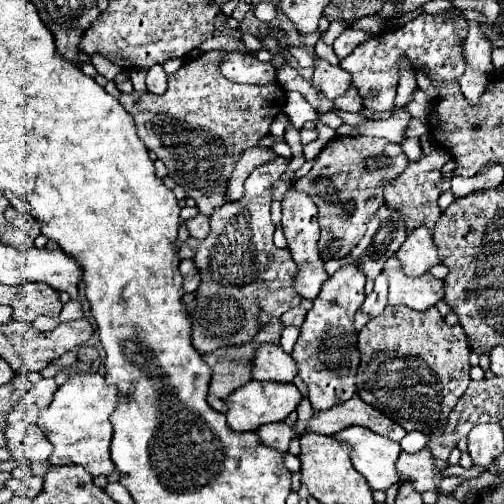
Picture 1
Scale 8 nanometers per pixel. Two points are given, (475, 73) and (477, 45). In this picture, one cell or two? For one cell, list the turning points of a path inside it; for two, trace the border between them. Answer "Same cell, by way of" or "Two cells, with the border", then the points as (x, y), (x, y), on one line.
Same cell, by way of (478, 58)

